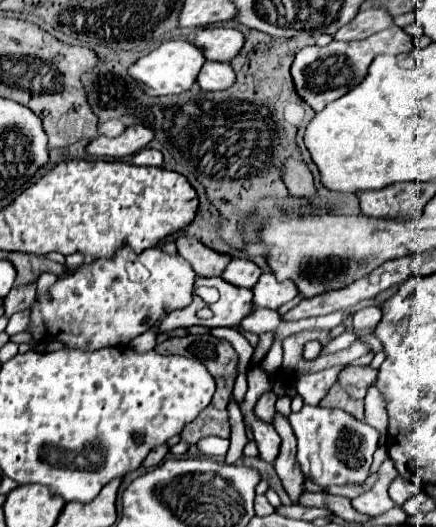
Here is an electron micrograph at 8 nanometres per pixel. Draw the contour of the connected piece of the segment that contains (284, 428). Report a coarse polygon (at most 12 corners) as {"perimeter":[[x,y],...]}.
{"perimeter":[[275,414],[281,436],[275,470],[293,504],[303,492],[303,474],[295,460],[295,434],[287,418]]}

